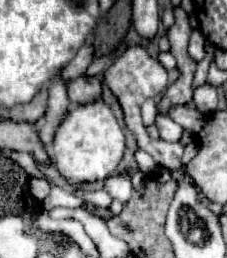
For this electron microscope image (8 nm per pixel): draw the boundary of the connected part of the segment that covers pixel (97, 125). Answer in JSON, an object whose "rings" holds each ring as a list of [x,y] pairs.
{"rings":[[[100,100],[88,106],[78,106],[76,110],[70,110],[68,118],[58,128],[52,144],[54,162],[58,166],[60,176],[68,184],[104,182],[108,176],[112,176],[118,170],[124,150],[126,150],[124,132],[118,126],[112,110]]]}

